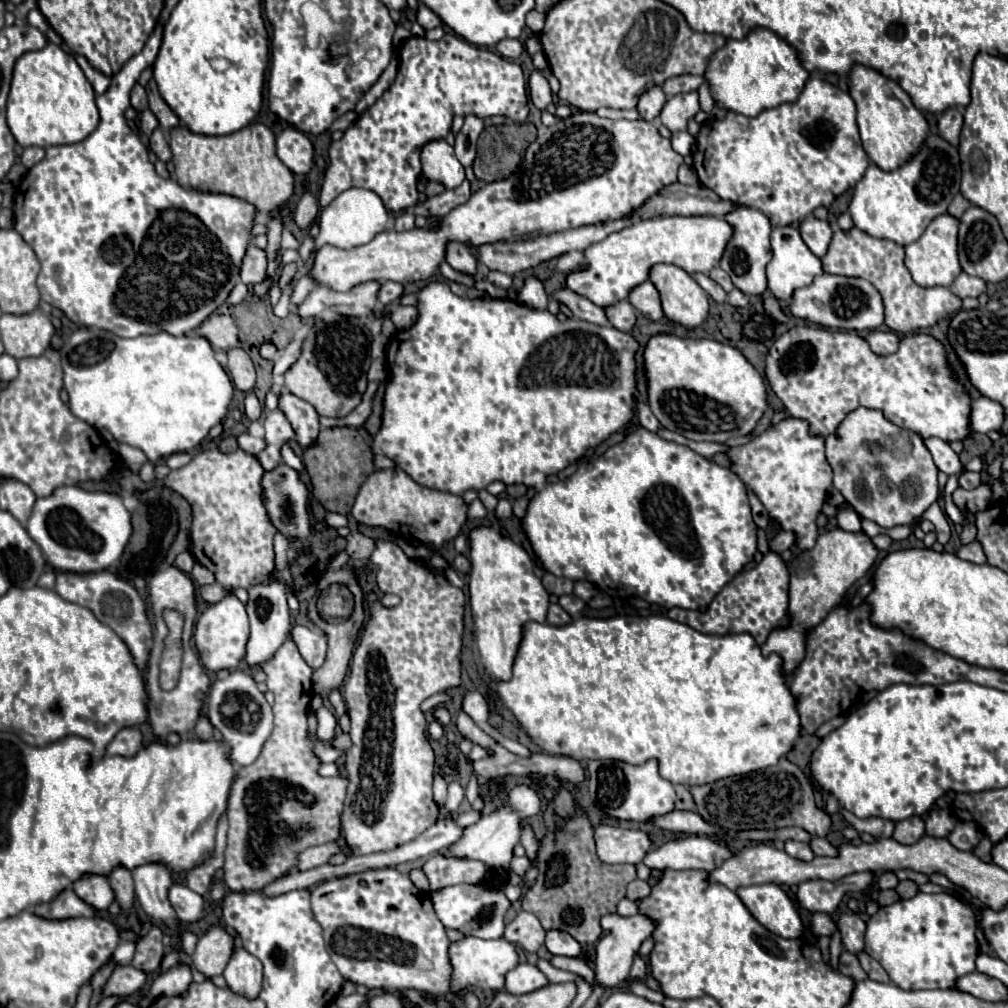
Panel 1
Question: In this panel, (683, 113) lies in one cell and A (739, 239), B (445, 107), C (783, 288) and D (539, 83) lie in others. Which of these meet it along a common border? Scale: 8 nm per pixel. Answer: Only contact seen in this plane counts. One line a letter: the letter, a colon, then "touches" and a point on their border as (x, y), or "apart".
A: apart
B: apart
C: apart
D: apart

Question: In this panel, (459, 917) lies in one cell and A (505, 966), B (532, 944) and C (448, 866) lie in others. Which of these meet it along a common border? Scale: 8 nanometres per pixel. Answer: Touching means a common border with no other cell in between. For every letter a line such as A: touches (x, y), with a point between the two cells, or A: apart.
A: touches (484, 938)
B: touches (504, 928)
C: touches (456, 885)

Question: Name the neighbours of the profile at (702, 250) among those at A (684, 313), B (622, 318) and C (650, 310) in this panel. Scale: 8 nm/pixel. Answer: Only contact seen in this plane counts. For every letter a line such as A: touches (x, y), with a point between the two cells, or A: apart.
A: touches (670, 263)
B: touches (616, 303)
C: touches (635, 287)

